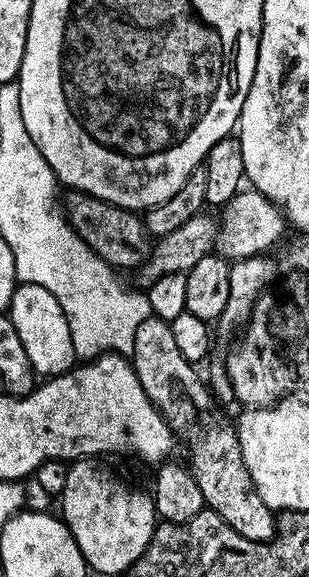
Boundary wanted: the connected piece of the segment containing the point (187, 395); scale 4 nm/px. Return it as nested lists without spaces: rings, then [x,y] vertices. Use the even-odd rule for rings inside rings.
[[[152,314],[139,322],[131,353],[139,386],[143,386],[147,398],[161,411],[174,433],[189,443],[187,464],[195,482],[199,482],[199,490],[203,490],[208,511],[219,514],[219,518],[223,518],[231,530],[243,534],[243,538],[255,542],[272,540],[277,530],[275,512],[259,498],[255,482],[251,482],[251,474],[247,474],[234,421],[213,408],[215,397],[210,385],[201,381],[200,374],[193,369],[196,368],[194,361],[183,358],[173,329],[170,321]]]

